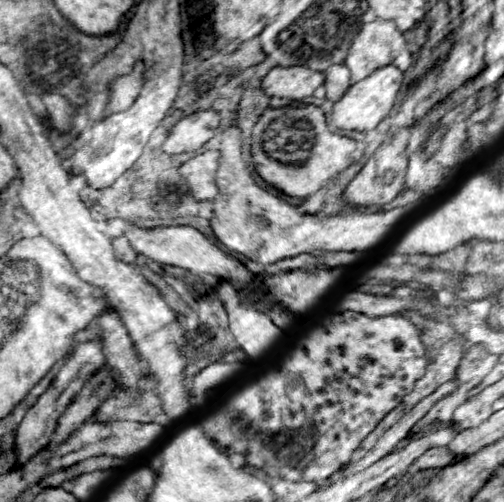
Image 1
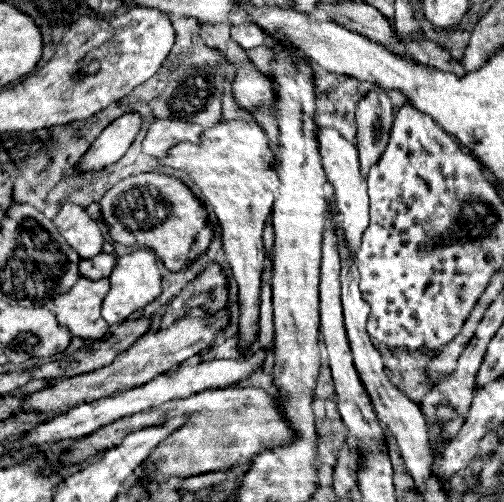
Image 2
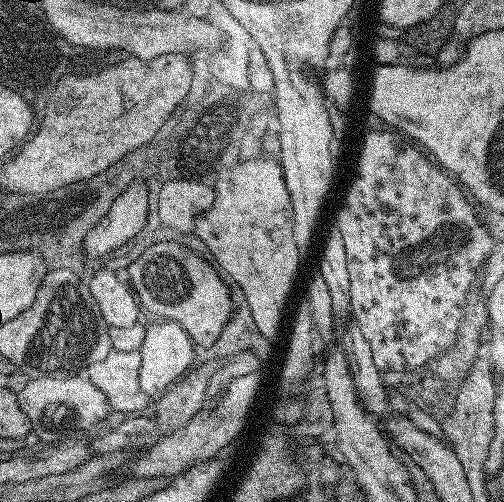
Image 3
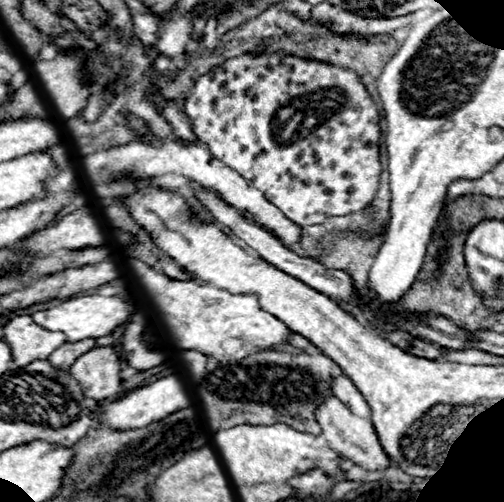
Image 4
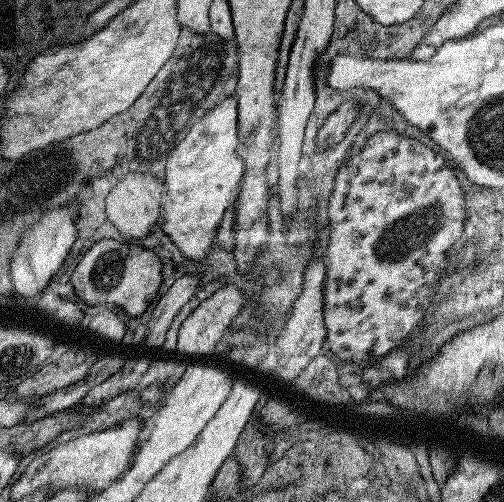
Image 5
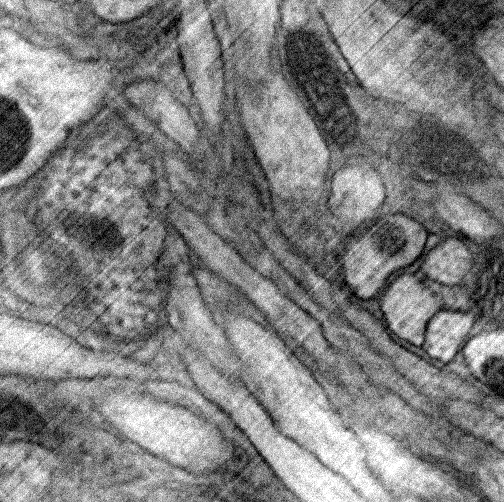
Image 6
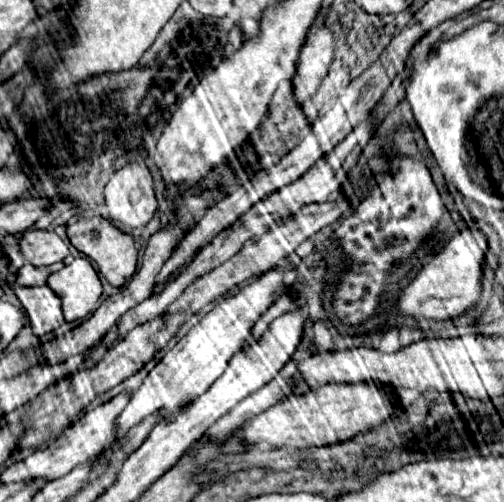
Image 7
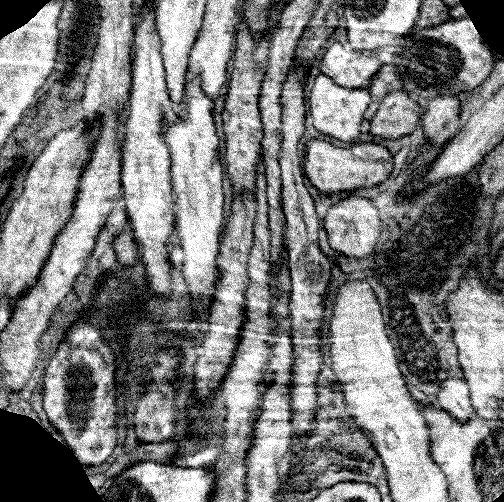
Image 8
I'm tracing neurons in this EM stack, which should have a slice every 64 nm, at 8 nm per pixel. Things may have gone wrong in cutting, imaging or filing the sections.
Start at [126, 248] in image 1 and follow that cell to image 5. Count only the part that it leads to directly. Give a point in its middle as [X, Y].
[219, 14]

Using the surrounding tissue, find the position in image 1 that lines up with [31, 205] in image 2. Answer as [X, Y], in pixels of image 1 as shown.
[259, 48]

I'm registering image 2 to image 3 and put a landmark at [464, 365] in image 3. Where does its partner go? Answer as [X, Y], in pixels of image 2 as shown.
[458, 351]

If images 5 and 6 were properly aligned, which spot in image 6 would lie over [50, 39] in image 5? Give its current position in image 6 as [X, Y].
[441, 16]

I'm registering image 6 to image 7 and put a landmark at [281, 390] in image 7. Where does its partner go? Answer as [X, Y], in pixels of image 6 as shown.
[191, 404]

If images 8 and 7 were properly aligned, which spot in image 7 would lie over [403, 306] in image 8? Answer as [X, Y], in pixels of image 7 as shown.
[157, 95]

